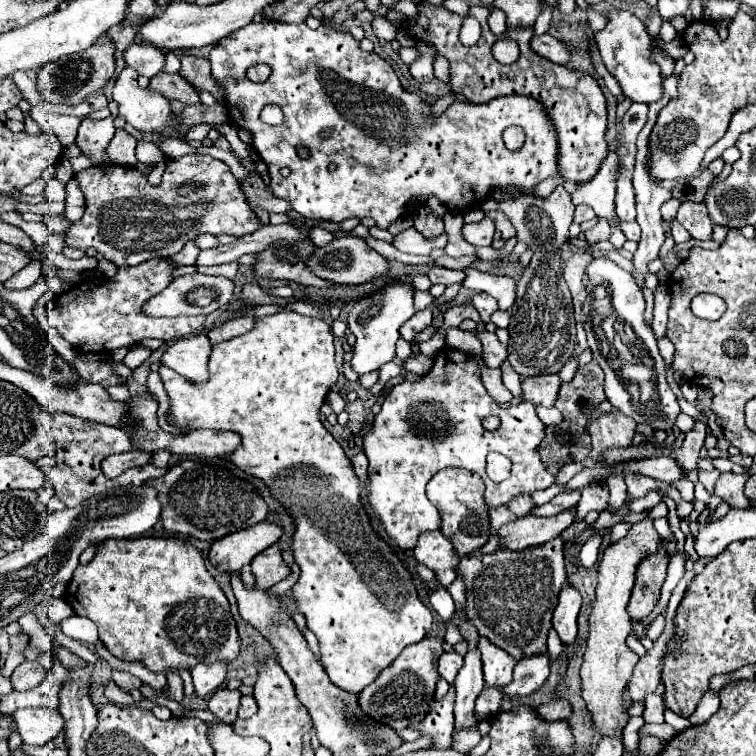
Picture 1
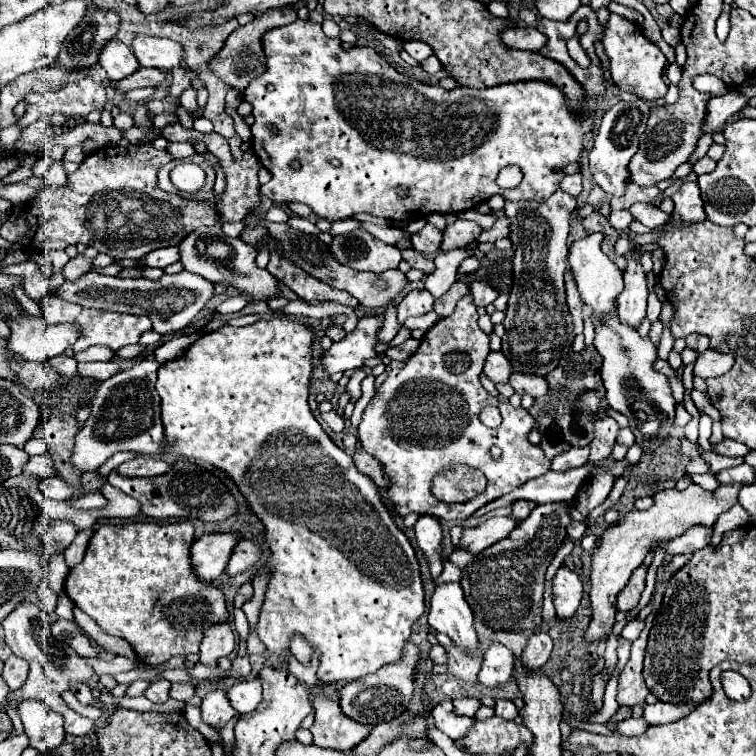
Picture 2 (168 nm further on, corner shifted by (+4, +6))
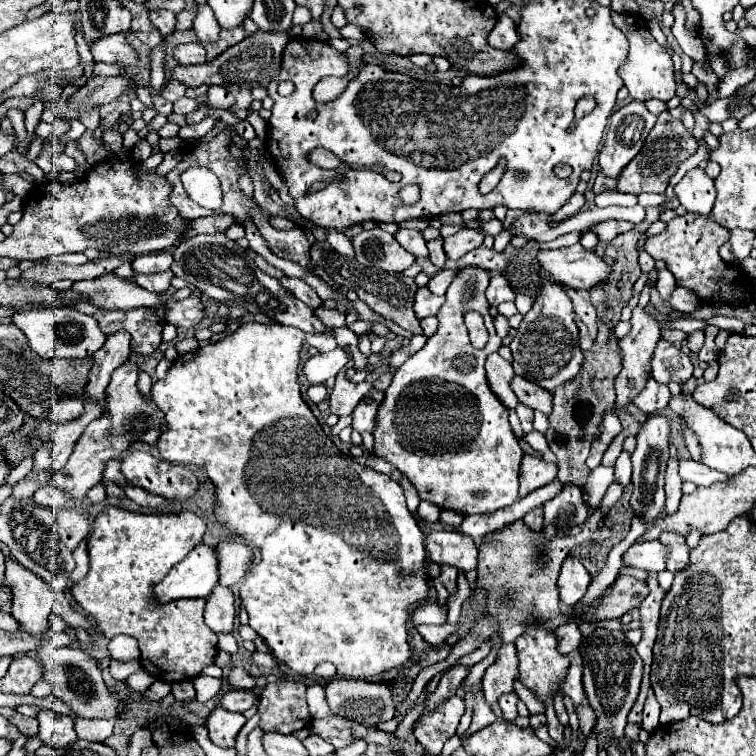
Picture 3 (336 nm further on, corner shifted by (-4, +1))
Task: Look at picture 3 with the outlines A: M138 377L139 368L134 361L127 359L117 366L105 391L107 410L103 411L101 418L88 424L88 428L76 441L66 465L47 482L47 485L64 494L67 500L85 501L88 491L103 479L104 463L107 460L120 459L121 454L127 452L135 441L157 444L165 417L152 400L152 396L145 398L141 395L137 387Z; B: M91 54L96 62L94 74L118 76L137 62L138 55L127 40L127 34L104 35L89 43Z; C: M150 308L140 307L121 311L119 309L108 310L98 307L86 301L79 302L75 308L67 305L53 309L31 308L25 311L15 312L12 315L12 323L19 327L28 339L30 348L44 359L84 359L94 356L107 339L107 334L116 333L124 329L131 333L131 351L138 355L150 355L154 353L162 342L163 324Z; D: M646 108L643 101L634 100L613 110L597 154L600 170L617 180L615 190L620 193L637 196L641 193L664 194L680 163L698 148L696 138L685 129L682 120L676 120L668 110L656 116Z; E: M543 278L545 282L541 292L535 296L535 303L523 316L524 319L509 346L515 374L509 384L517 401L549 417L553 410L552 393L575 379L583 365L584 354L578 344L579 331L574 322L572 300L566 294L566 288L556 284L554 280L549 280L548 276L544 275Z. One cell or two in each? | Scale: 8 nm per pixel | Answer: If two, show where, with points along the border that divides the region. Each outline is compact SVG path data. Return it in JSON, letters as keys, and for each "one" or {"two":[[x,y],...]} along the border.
{"A":"one","B":{"two":[[96,62],[118,63],[124,70]]},"C":{"two":[[75,309],[93,316],[99,327],[106,334]]},"D":{"two":[[657,116],[643,141],[642,147],[621,169],[616,177],[617,179]]},"E":{"two":[[515,374],[535,382],[541,388],[545,388],[551,393]]}}

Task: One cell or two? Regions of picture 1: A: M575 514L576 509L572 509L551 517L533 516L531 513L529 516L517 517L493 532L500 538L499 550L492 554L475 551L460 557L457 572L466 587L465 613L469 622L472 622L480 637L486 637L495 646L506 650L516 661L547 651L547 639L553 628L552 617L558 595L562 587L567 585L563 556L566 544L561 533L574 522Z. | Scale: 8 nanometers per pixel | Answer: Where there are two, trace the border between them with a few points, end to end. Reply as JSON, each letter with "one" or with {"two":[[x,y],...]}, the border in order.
{"A":{"two":[[560,535],[556,535],[540,545],[532,545],[523,549],[501,548]]}}

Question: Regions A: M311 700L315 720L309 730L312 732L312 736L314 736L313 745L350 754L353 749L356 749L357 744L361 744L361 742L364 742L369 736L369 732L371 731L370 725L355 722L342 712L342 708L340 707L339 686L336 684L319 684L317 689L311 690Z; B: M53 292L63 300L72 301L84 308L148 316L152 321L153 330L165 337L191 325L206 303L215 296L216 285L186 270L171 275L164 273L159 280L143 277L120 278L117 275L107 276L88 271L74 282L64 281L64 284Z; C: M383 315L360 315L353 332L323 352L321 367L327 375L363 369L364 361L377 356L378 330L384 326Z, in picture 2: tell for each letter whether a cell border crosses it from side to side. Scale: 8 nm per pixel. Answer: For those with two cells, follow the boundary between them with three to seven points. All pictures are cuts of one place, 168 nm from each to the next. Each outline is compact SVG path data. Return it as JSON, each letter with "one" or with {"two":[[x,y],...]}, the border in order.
{"A":"one","B":"one","C":"one"}

